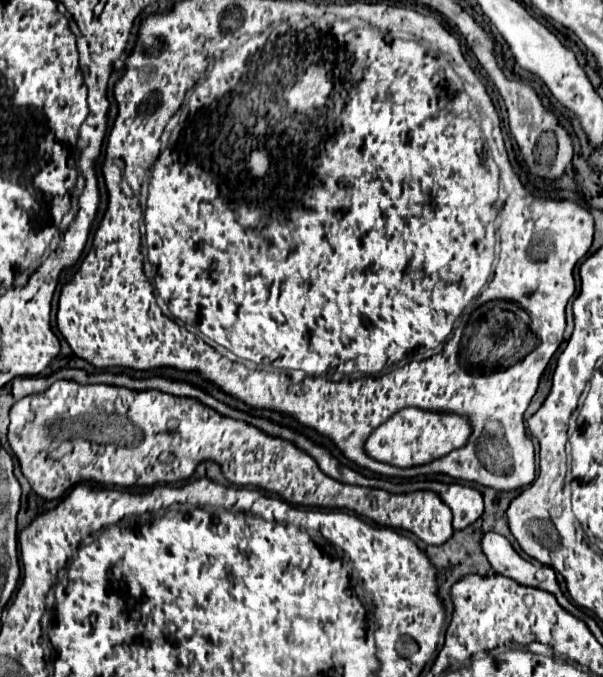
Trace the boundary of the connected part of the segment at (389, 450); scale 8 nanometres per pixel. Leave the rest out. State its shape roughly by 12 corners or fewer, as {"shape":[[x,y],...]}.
{"shape":[[406,408],[366,452],[400,468],[428,464],[470,436],[464,416]]}

